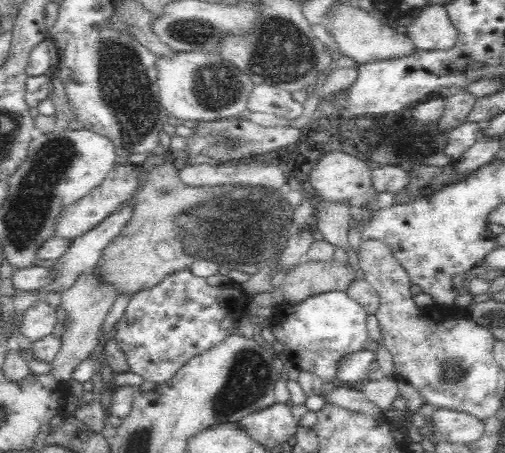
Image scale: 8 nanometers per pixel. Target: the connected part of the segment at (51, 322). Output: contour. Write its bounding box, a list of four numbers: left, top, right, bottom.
[21,300,56,342]

